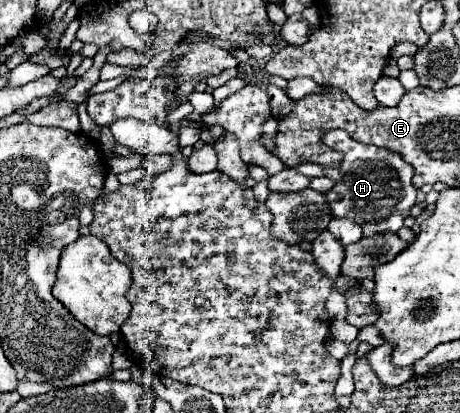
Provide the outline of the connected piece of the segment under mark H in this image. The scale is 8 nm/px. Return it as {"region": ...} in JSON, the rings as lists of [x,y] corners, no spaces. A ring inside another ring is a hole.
{"region":[[[329,130],[327,134],[323,134],[323,140],[331,150],[343,156],[343,160],[337,166],[343,178],[335,182],[331,190],[325,192],[329,208],[333,210],[333,218],[349,218],[357,222],[363,230],[363,238],[381,232],[397,234],[397,230],[403,226],[403,220],[409,216],[411,206],[417,202],[415,200],[417,188],[411,182],[413,166],[409,166],[399,154],[393,154],[391,150],[361,144],[349,138],[345,130]],[[371,164],[381,164],[381,166],[371,166]]]}

